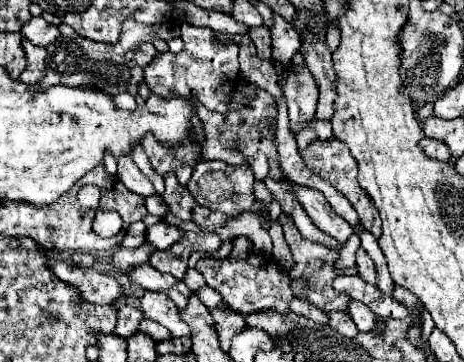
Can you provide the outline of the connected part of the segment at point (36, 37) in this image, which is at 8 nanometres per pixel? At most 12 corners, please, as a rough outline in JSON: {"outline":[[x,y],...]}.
{"outline":[[44,17],[32,19],[20,29],[30,43],[48,47],[60,35]]}

